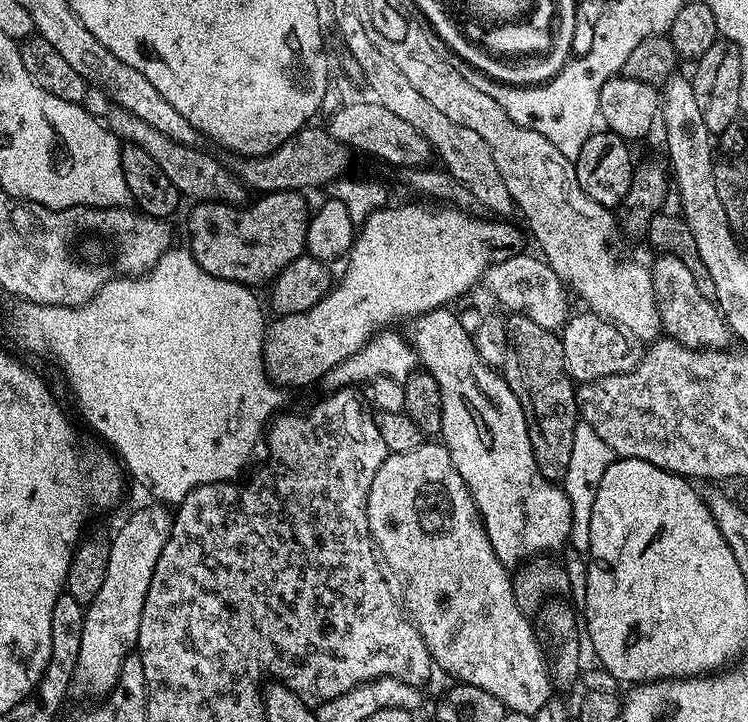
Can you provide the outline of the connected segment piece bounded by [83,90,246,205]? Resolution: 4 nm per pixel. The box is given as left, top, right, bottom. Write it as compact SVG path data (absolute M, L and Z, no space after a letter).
M90 90L83 105L91 116L103 120L121 141L142 146L142 150L146 150L150 158L154 158L154 162L158 162L158 166L166 170L166 178L170 178L170 182L178 186L181 197L193 196L193 201L196 202L223 202L235 205L239 205L245 199L243 198L245 185L241 183L240 177L234 174L231 167L227 168L222 161L215 160L208 152L203 152L200 146L178 144L171 140L166 134L144 122L142 118L130 114L130 110L117 104L107 91Z

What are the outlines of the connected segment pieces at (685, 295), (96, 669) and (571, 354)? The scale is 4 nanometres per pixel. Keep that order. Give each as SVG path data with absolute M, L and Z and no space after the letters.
M660 254L655 258L657 260L651 261L650 267L656 290L656 301L660 306L660 323L663 331L671 339L686 345L687 348L727 349L728 340L730 341L728 323L724 320L724 315L720 313L719 307L709 296L702 294L702 290L698 290L698 282L690 266L686 266L686 262L673 256Z
M152 502L149 508L138 509L112 536L106 582L102 582L102 590L84 608L82 644L74 679L76 688L95 698L103 698L112 691L126 658L133 655L150 578L154 578L154 566L158 566L158 558L172 533L173 519L173 513L163 503Z
M584 310L581 316L573 315L569 319L562 329L562 341L568 372L576 382L591 382L632 372L640 364L641 349L636 349L637 345L611 320L606 320L591 310Z

